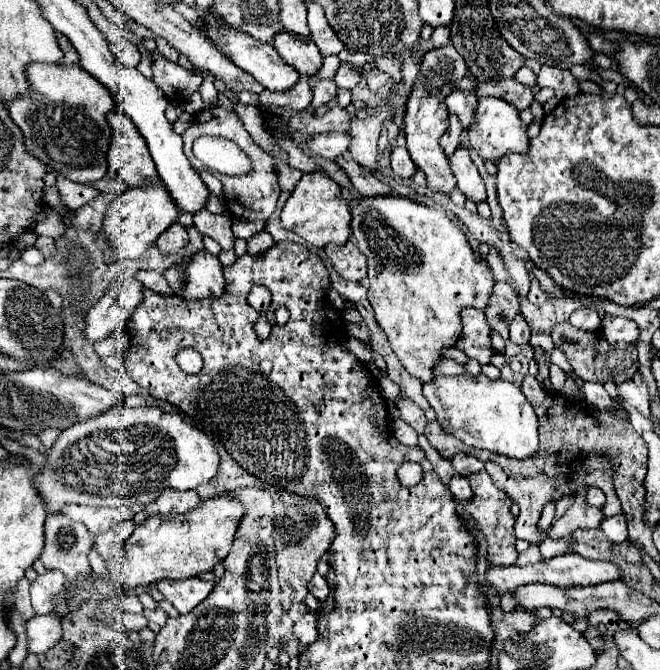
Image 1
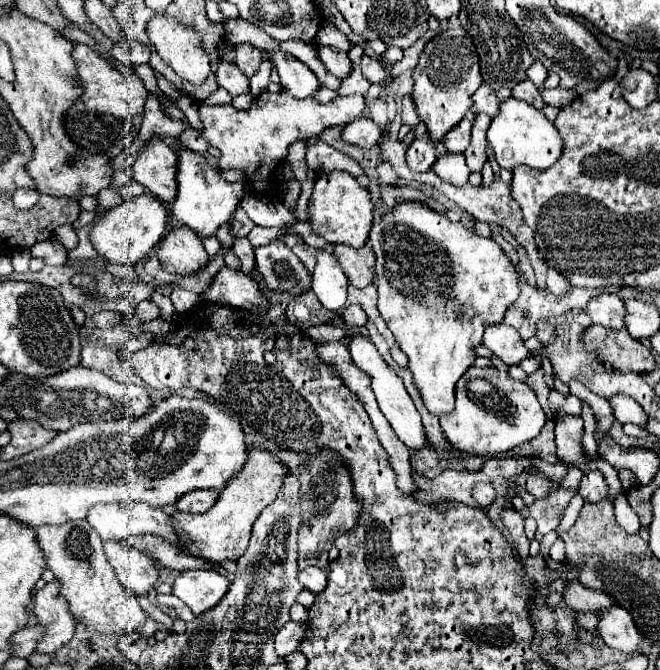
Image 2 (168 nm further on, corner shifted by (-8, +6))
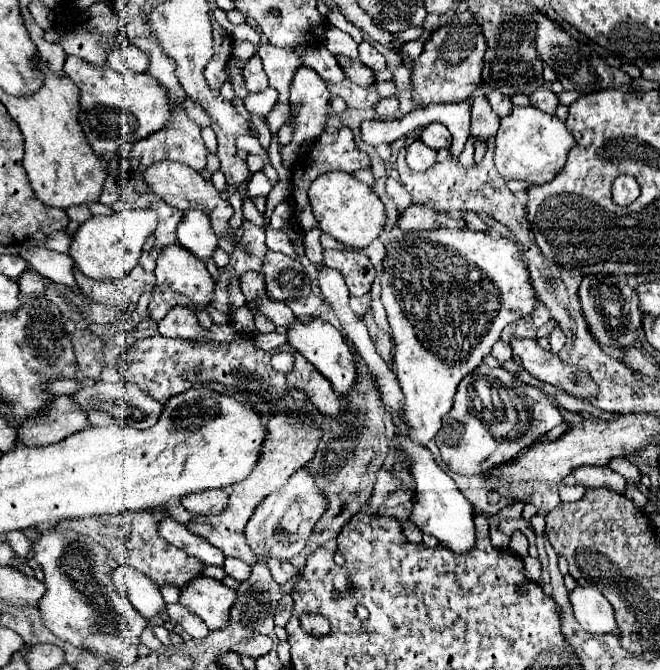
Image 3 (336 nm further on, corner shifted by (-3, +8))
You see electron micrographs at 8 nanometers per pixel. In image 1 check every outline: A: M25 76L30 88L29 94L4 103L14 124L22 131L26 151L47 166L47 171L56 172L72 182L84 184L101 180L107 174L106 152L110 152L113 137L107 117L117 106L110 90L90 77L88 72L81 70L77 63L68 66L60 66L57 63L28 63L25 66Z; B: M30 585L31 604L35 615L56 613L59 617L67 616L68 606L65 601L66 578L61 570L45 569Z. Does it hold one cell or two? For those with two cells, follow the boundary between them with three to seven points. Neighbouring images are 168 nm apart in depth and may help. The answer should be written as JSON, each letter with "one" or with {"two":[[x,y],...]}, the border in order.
{"A":"one","B":"one"}

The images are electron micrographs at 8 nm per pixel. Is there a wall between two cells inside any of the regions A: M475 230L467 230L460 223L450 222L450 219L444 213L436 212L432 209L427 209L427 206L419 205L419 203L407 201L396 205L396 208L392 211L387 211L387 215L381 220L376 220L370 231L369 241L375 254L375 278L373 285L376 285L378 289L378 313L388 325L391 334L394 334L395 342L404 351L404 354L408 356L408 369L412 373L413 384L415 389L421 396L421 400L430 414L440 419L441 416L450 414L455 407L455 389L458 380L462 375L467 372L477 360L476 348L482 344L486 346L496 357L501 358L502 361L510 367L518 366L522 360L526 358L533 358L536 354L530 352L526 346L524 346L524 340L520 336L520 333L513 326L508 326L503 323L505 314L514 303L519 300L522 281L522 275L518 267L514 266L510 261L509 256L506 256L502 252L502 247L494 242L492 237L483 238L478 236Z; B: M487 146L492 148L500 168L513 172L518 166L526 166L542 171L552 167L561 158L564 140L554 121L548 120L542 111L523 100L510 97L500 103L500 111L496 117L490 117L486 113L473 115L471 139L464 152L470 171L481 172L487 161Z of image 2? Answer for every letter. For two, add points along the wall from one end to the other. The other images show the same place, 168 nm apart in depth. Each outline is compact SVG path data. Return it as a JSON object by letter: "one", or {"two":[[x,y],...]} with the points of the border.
{"A":{"two":[[502,323],[489,325],[484,330],[482,335],[483,343]]},"B":{"two":[[493,117],[486,130],[488,145]]}}

